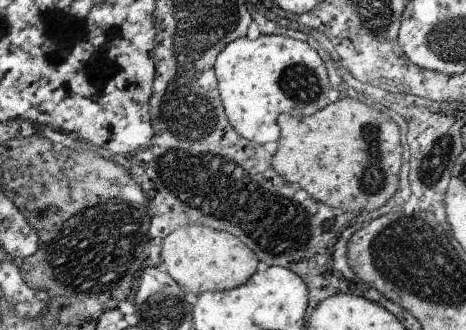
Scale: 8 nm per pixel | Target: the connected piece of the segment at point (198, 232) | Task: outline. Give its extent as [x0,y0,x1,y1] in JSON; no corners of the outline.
[161,226,259,295]

